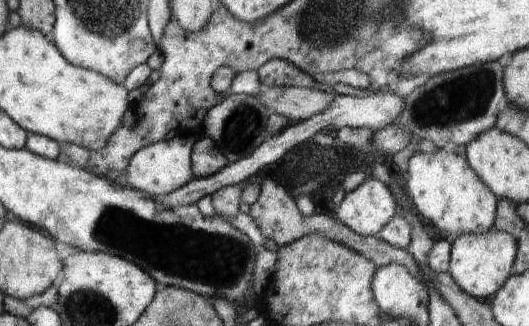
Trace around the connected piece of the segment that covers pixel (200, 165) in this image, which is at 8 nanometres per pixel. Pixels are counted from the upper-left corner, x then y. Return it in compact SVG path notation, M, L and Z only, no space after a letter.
M202 135L202 137L193 144L193 154L191 154L191 170L195 178L207 178L217 174L219 170L228 165L228 160L213 138Z

